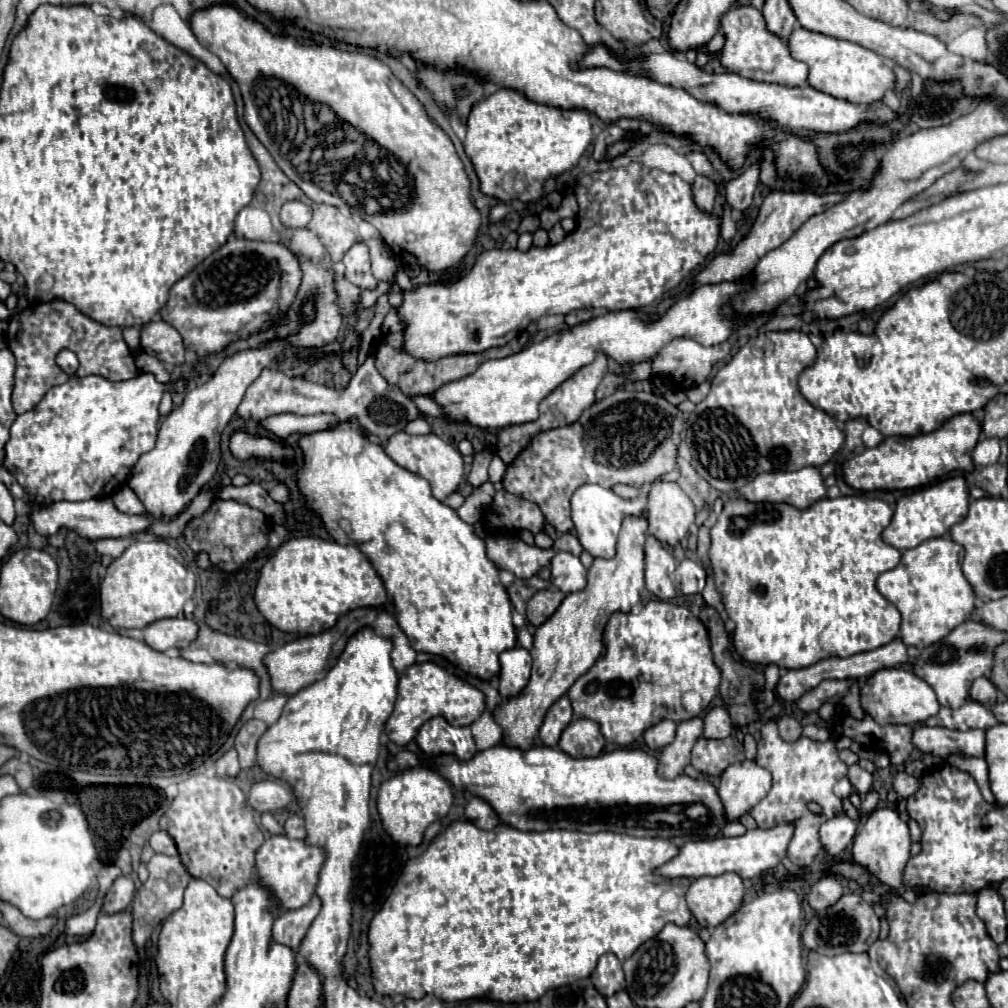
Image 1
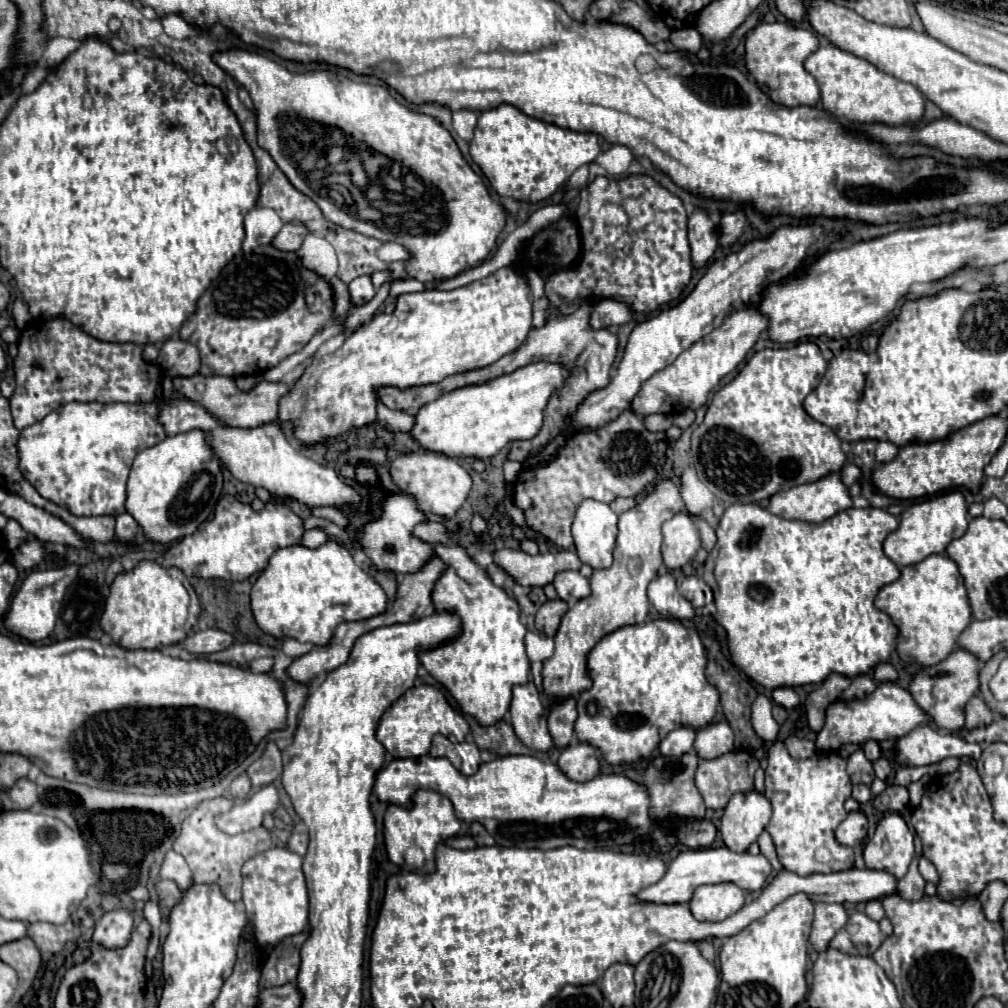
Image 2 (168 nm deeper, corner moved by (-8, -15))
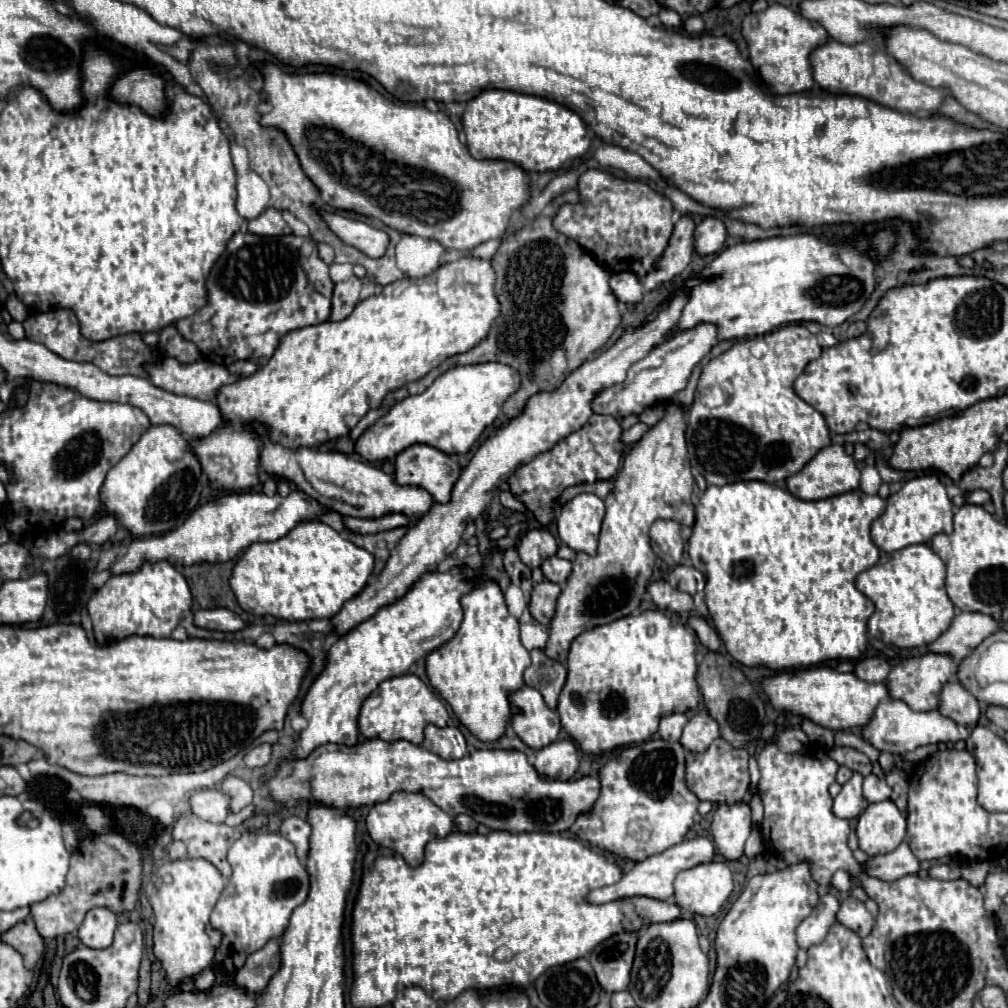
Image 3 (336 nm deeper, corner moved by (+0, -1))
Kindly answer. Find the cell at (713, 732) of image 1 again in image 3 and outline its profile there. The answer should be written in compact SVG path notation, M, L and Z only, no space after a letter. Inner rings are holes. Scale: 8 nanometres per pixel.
M696 714L684 726L680 744L684 746L684 750L704 752L712 744L712 740L716 740L718 736L720 736L720 730L716 722L708 714Z

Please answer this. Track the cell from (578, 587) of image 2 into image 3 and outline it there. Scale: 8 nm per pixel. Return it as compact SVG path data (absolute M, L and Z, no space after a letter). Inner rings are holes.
M552 556L548 558L544 564L542 564L542 572L546 576L546 580L554 582L554 584L564 584L568 574L572 572L572 564L568 560L562 560L558 556Z

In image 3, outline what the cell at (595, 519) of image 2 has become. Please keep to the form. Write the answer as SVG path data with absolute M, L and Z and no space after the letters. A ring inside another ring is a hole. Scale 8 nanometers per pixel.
M578 494L562 506L556 518L562 544L574 552L594 554L598 546L600 524L604 520L604 502L596 494Z

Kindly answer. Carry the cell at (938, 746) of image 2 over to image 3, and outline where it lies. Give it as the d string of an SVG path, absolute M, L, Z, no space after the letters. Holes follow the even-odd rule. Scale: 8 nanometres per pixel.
M884 700L880 706L876 706L870 722L862 726L862 736L866 742L870 742L878 750L886 750L892 754L904 754L910 750L916 750L918 746L926 744L938 744L938 742L958 742L966 740L970 736L966 726L960 726L952 722L950 718L940 718L936 710L928 712L914 712L900 700Z

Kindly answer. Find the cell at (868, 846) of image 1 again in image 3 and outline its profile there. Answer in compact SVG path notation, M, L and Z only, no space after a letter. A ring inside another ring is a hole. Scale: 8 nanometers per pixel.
M892 800L868 804L860 814L856 836L860 848L868 856L892 852L906 836L906 818Z

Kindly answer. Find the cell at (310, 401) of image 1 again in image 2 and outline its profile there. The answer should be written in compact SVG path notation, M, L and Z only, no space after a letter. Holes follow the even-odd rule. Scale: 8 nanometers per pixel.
M190 376L190 378L176 378L176 390L186 396L190 402L204 406L208 412L218 416L222 422L234 428L258 428L264 424L278 422L278 406L284 394L290 392L290 384L286 382L260 382L252 392L240 392L232 384L232 378L226 376Z

